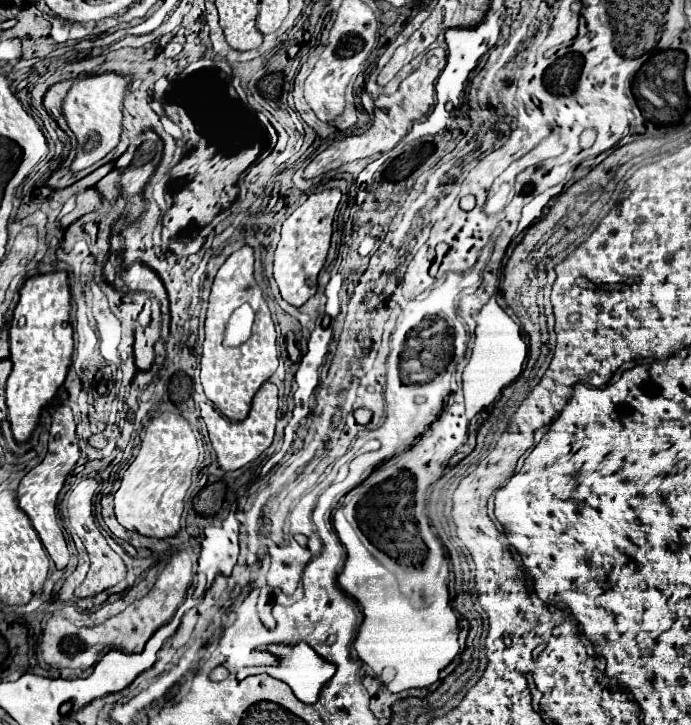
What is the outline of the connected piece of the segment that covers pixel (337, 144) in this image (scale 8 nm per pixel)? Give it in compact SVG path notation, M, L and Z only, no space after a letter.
M437 47L437 49L429 49L423 55L423 63L417 71L413 71L399 87L397 93L393 95L381 95L375 101L375 117L373 117L373 125L367 133L361 135L345 135L341 141L333 141L323 153L319 153L303 171L303 179L313 179L319 177L331 169L339 169L345 163L357 161L357 159L365 159L377 153L385 153L391 151L403 137L405 133L411 129L411 125L423 117L427 117L429 109L435 103L435 81L441 75L443 67L445 67L445 49Z

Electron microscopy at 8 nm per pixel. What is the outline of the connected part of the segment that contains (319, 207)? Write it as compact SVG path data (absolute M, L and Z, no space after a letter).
M339 189L311 193L309 199L301 207L297 207L291 213L291 217L283 223L281 241L277 243L275 259L273 259L273 279L279 285L281 297L293 307L301 307L309 297L317 293L317 275L329 251L329 241L333 231L331 227L339 201L341 201Z

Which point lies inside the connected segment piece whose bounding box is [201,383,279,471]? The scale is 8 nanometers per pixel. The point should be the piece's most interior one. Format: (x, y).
(236, 443)

